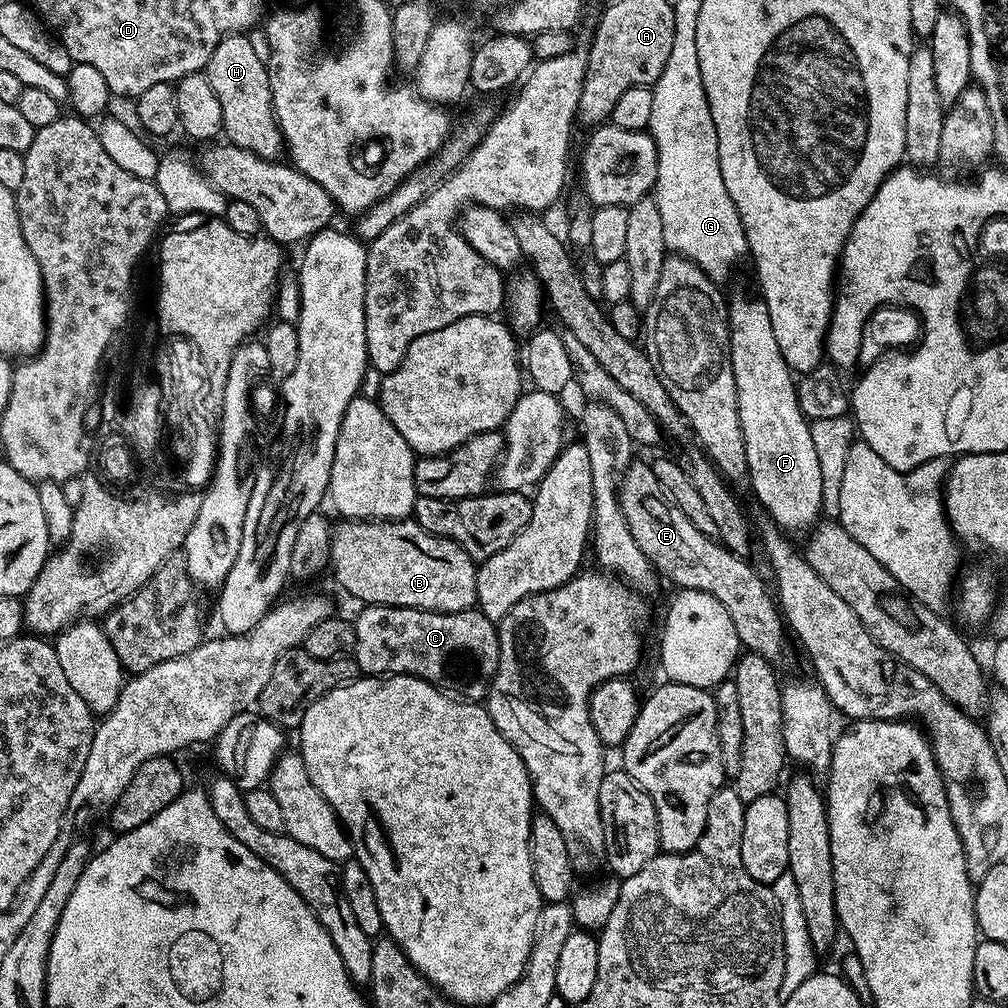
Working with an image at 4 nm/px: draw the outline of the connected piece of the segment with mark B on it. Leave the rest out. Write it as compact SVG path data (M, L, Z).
M347 518L339 521L331 529L331 571L336 571L336 580L353 596L356 600L361 600L361 605L370 604L389 604L395 608L421 608L424 612L467 612L477 607L476 602L476 569L477 561L466 554L453 540L447 540L444 536L430 534L421 524L416 523L415 519L405 518L402 520L385 520L383 522L365 522L363 520L350 520Z

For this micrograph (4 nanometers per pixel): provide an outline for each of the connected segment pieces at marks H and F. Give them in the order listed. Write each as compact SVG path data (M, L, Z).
M229 34L221 38L214 54L210 54L206 75L210 86L214 86L214 94L218 94L218 102L222 106L222 129L227 143L250 150L263 160L280 160L285 155L284 136L276 124L276 115L272 109L272 95L270 94L270 78L268 66L263 55L256 53L254 45L244 34Z
M736 296L727 301L732 359L730 366L734 370L738 418L746 446L747 483L752 484L752 490L760 502L759 507L767 512L778 527L788 534L800 531L803 533L811 529L822 516L821 467L818 466L818 455L811 438L810 420L804 416L799 406L797 381L794 379L790 361L782 358L782 350L778 350L778 338L774 338L774 326L770 326L770 314L763 299L753 296Z

